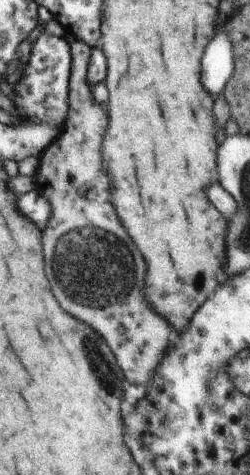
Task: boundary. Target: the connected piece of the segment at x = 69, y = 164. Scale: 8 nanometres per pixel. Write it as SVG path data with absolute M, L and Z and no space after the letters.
M75 36L64 37L71 46L71 76L69 76L69 110L67 119L59 136L47 146L40 157L37 173L34 174L36 191L41 192L51 204L51 218L43 230L43 258L45 258L45 276L51 282L51 290L59 300L61 308L91 326L111 348L113 356L119 360L127 382L147 384L157 364L161 362L161 352L169 348L169 324L159 316L145 300L145 262L123 228L121 220L115 214L111 204L111 184L103 168L101 142L107 132L107 114L95 102L92 90L87 83L89 56L91 48Z

